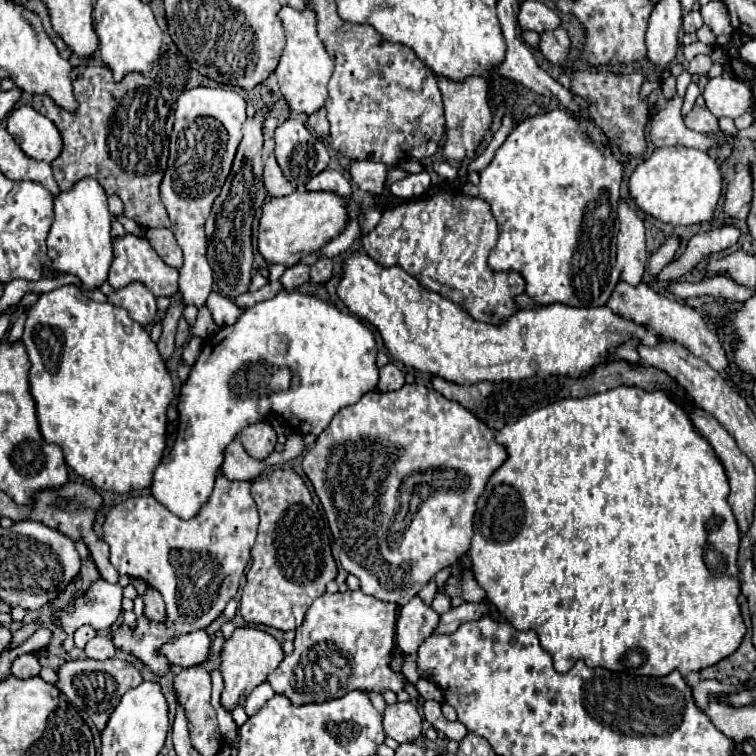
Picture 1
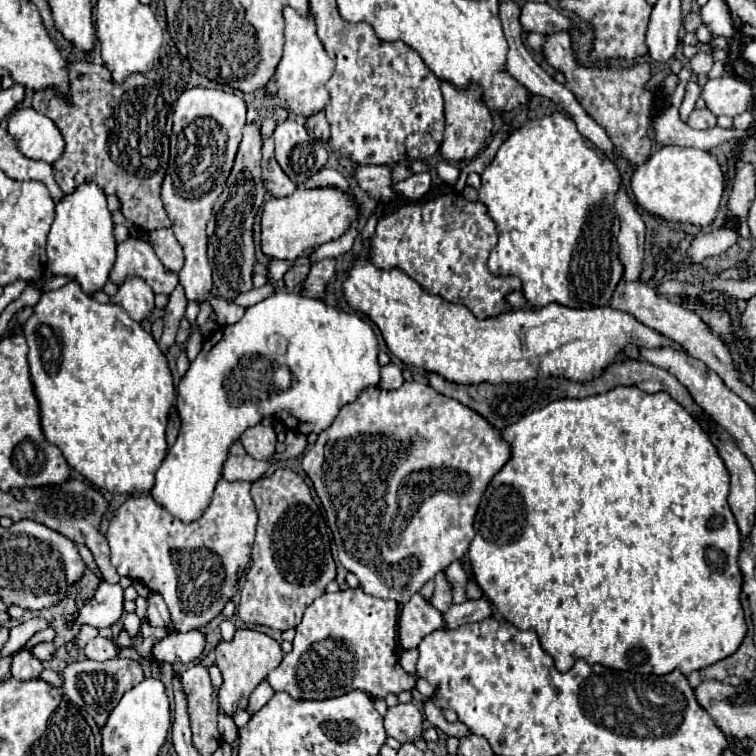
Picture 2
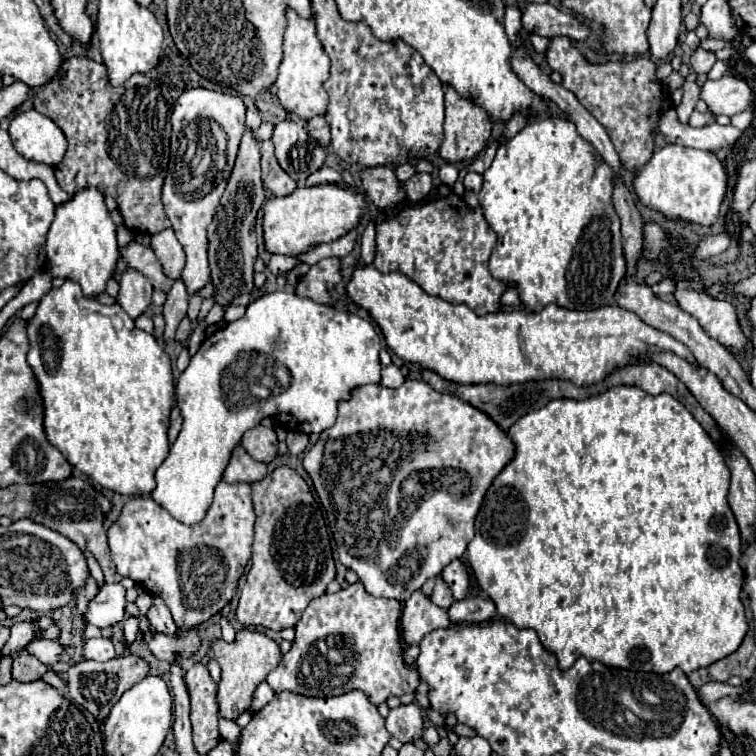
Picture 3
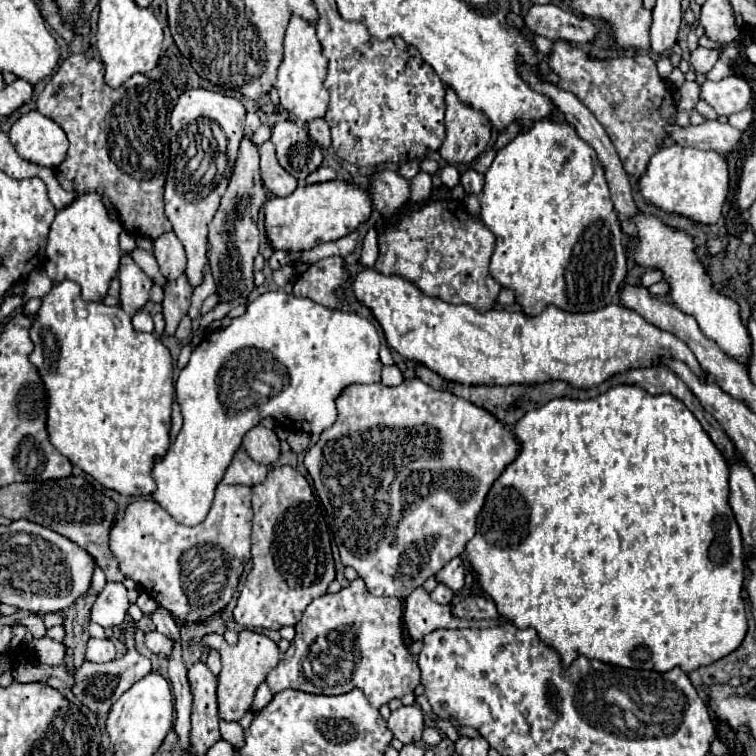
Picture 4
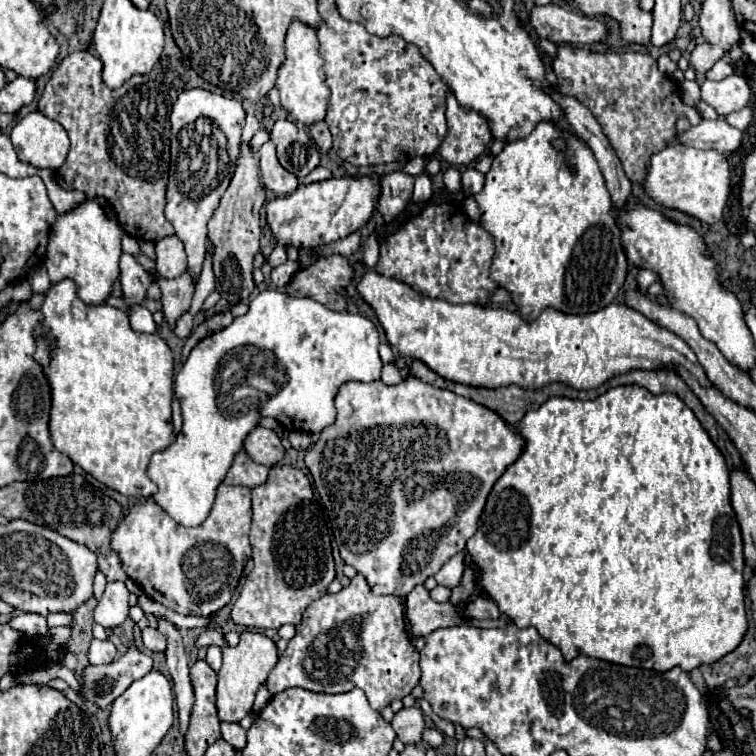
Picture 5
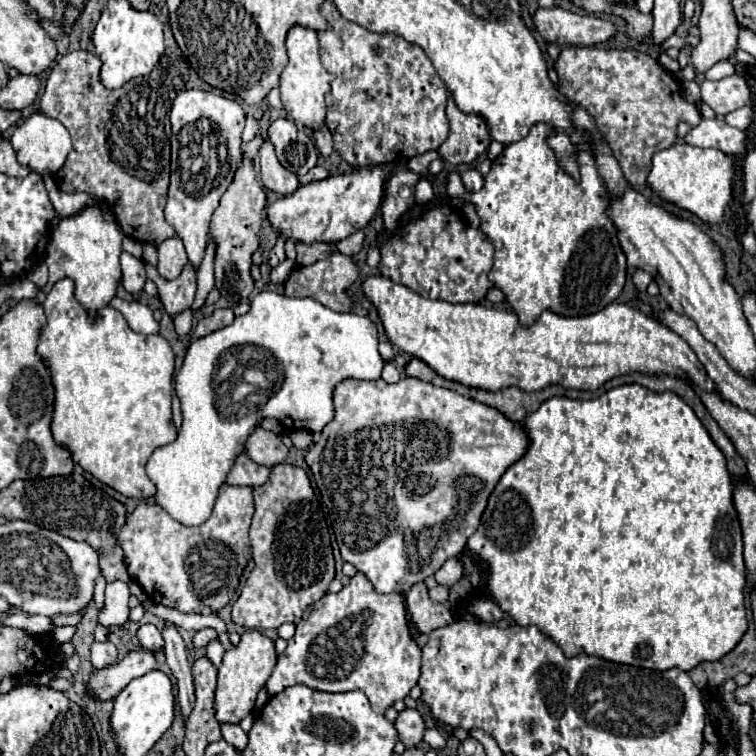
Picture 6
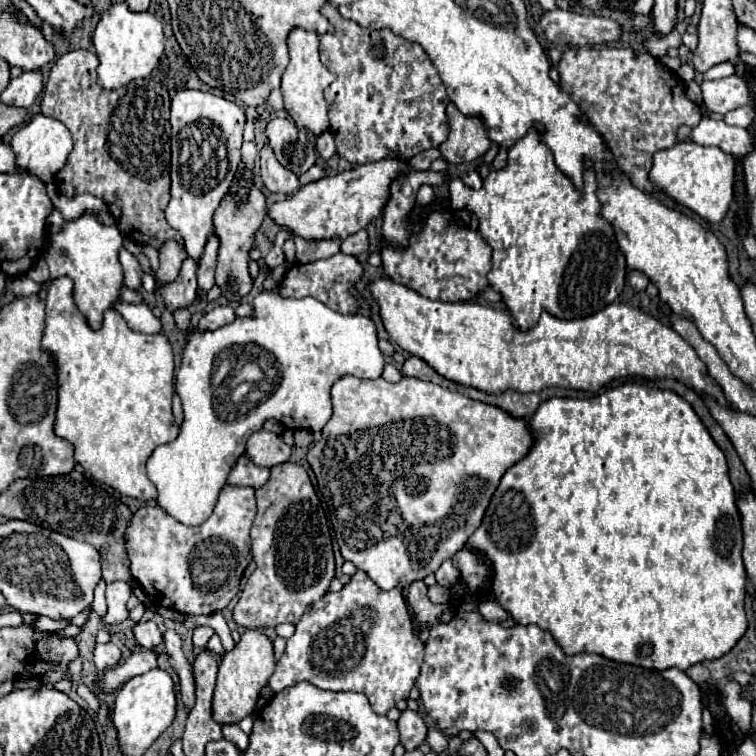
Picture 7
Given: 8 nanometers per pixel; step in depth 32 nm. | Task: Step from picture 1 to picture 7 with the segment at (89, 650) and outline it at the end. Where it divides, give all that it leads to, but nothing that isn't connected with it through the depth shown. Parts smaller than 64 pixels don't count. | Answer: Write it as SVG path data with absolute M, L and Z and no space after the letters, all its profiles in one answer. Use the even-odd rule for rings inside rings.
M108 642L108 644L96 644L94 646L94 664L98 670L112 668L118 660L120 660L120 650L116 644Z

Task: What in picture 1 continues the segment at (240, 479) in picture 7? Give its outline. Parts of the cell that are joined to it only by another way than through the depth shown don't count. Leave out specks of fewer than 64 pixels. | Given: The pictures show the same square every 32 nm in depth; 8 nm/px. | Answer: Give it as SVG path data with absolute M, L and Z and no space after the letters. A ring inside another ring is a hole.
M234 438L224 450L222 470L230 480L254 480L256 476L260 476L264 472L264 468L270 462L272 462L272 458L260 462L260 460L248 456L248 452L242 448L240 440Z

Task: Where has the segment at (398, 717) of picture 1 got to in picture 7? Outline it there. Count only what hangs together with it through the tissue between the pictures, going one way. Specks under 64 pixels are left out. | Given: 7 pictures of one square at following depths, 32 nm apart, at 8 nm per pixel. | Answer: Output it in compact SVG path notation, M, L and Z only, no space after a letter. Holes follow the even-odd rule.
M404 710L398 718L398 730L400 730L400 742L406 750L418 748L426 738L426 724L422 716L414 710Z

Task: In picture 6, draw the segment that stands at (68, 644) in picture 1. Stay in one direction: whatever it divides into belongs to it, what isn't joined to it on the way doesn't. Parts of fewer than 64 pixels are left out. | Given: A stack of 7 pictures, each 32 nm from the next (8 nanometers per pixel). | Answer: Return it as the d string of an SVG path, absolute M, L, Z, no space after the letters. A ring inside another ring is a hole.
M112 582L106 586L104 606L98 610L98 624L102 626L122 626L128 620L128 586L124 582Z

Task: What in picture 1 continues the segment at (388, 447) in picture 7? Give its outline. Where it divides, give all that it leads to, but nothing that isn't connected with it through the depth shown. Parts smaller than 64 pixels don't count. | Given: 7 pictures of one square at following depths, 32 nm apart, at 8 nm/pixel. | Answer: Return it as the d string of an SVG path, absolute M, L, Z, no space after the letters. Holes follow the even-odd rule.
M404 384L400 390L394 390L394 392L372 390L372 392L364 394L356 404L342 408L332 418L330 426L318 436L316 444L306 452L306 456L302 460L302 468L304 468L304 474L308 476L308 480L312 482L316 496L322 502L334 542L340 546L340 564L348 574L354 574L360 580L360 590L364 594L374 596L382 602L394 602L396 606L404 606L422 590L422 586L428 580L432 580L436 576L438 570L456 564L458 558L468 552L470 538L472 538L472 516L476 510L476 500L478 500L480 492L484 490L488 476L504 462L504 448L500 448L500 444L496 444L492 440L492 436L494 436L494 432L486 424L480 424L480 420L476 420L476 416L472 416L466 408L462 408L460 404L456 404L452 400L446 400L436 390L426 388L422 384ZM354 448L364 448L364 454L354 454ZM366 488L374 488L374 492L366 492ZM374 546L376 546L378 554L382 556L382 560L392 568L374 568Z

